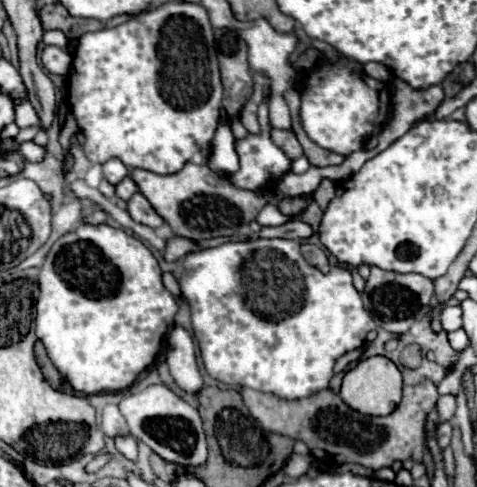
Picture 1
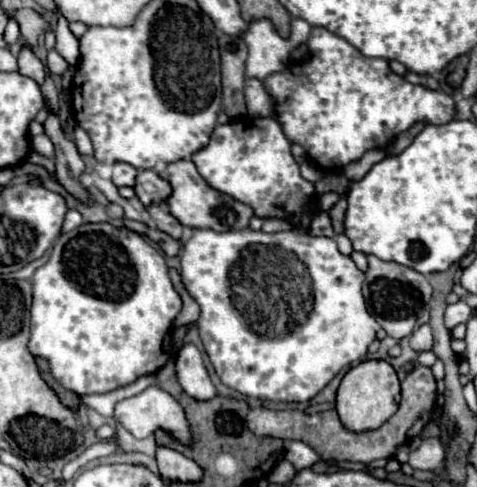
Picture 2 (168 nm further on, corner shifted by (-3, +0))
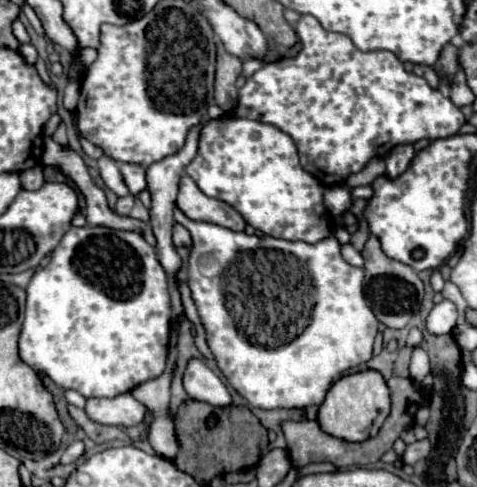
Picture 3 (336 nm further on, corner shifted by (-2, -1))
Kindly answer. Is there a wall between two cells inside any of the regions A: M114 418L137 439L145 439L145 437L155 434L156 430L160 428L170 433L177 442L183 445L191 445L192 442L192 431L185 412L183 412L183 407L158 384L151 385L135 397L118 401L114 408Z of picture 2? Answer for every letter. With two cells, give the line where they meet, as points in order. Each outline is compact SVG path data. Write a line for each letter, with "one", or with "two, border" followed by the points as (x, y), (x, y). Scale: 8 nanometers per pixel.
A: one

